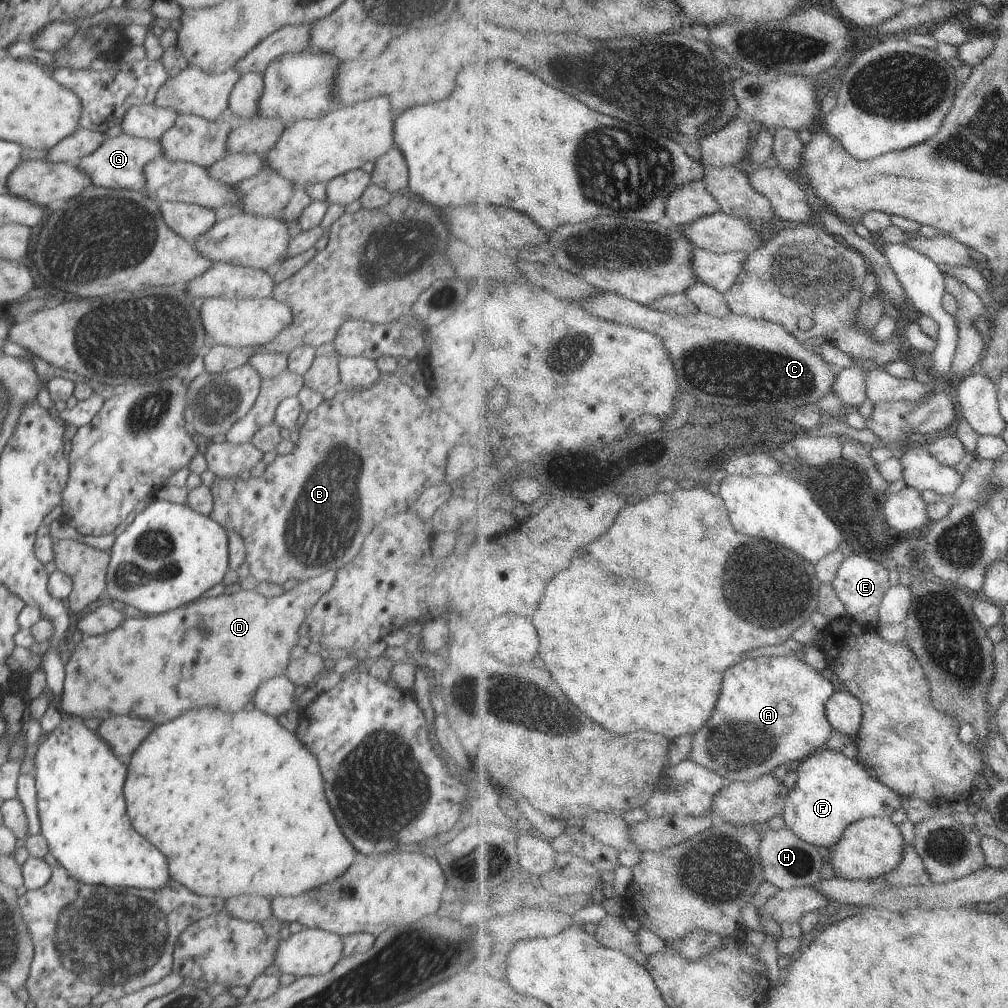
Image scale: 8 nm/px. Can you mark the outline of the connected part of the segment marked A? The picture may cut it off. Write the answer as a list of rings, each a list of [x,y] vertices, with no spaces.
[[[756,657],[738,663],[728,672],[720,706],[712,720],[694,736],[693,748],[688,758],[720,773],[728,783],[751,783],[776,772],[782,764],[808,759],[818,748],[826,748],[836,729],[827,715],[827,704],[836,693],[834,684],[824,678],[805,661],[791,657]]]

